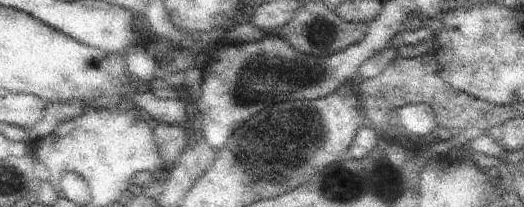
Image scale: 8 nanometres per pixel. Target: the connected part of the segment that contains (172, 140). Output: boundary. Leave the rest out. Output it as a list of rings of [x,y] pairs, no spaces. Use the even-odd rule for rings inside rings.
[[[160,123],[154,129],[154,134],[160,156],[165,166],[171,168],[177,163],[189,143],[186,129]]]

